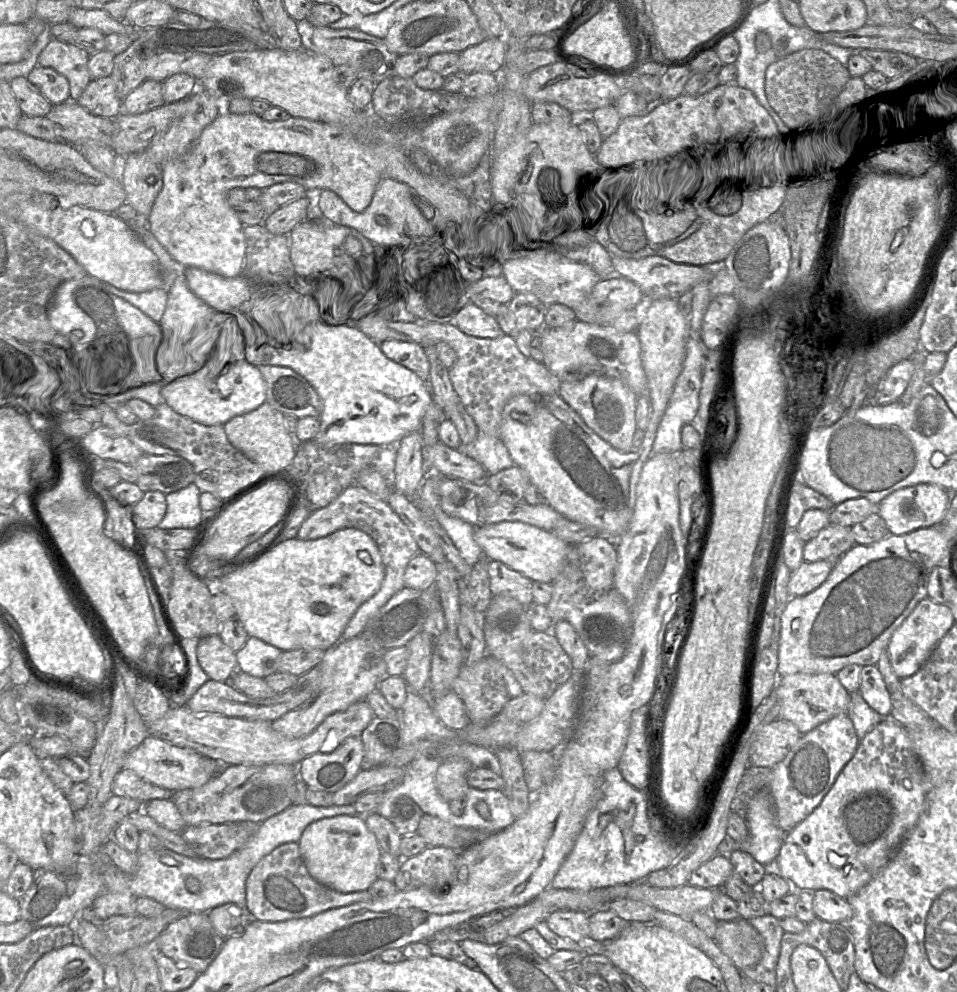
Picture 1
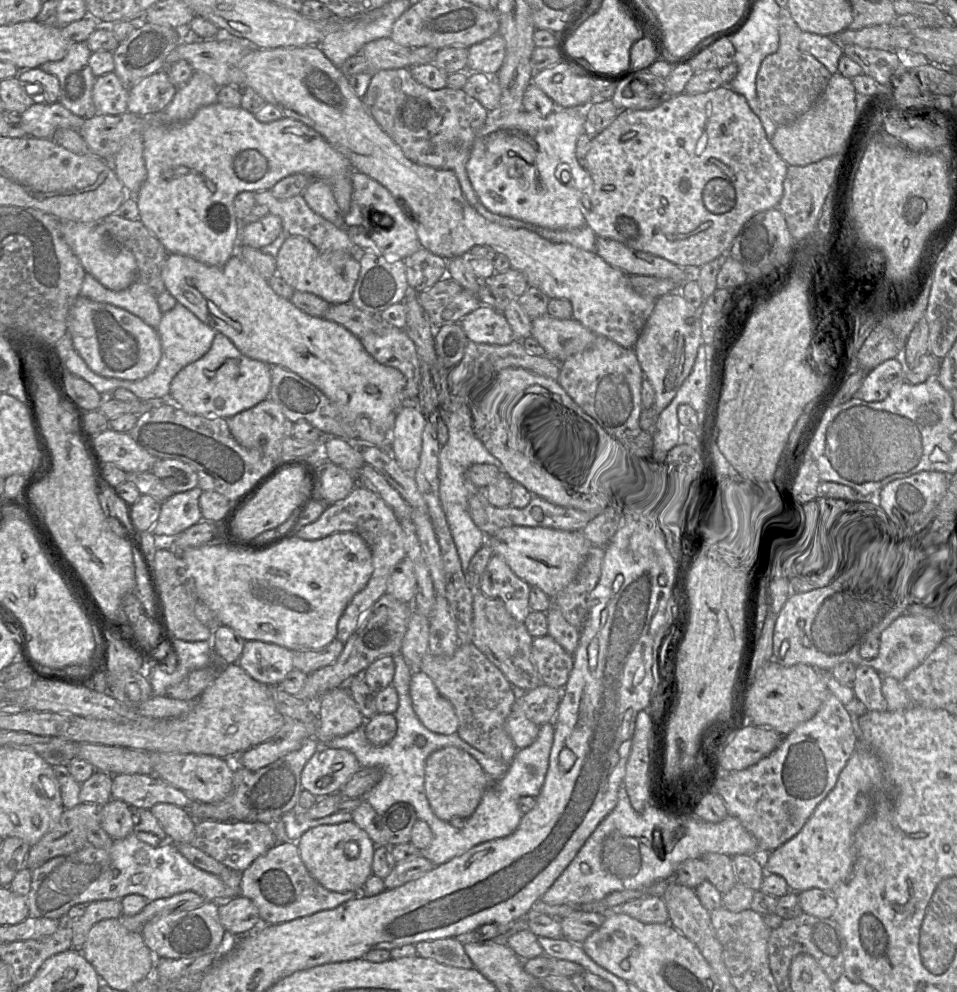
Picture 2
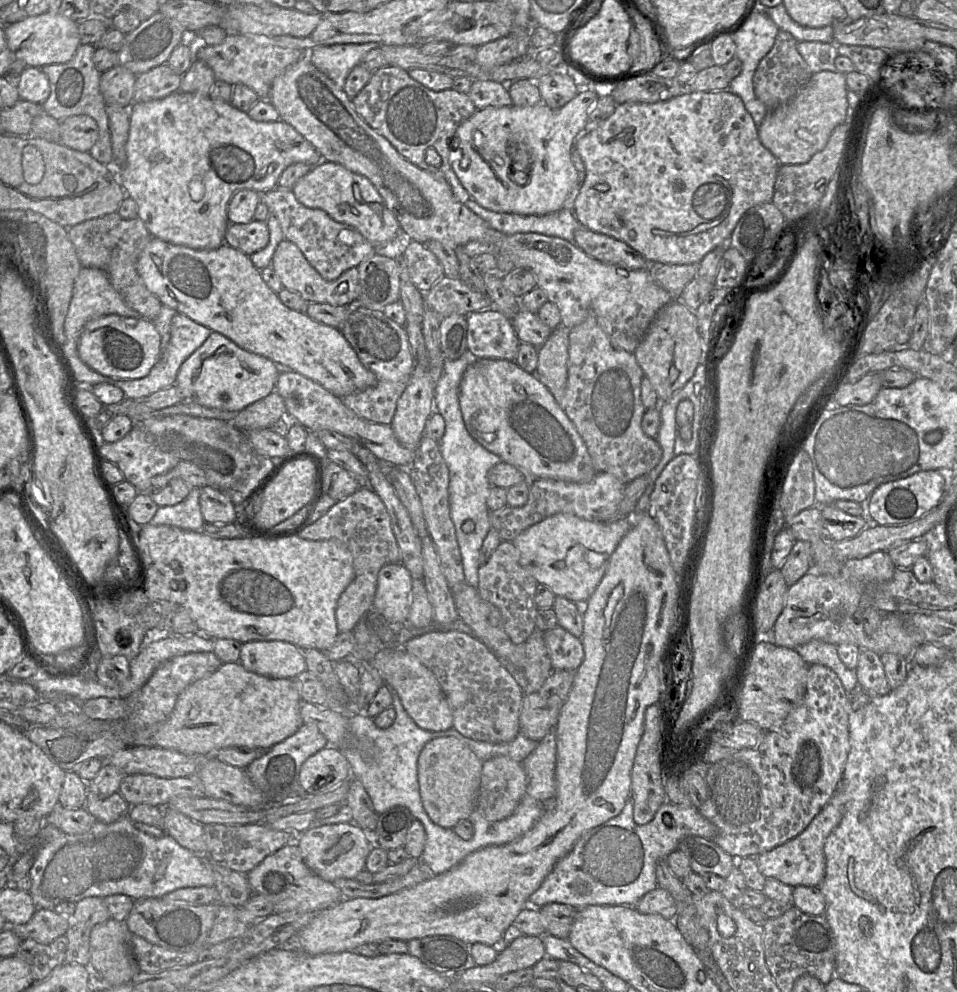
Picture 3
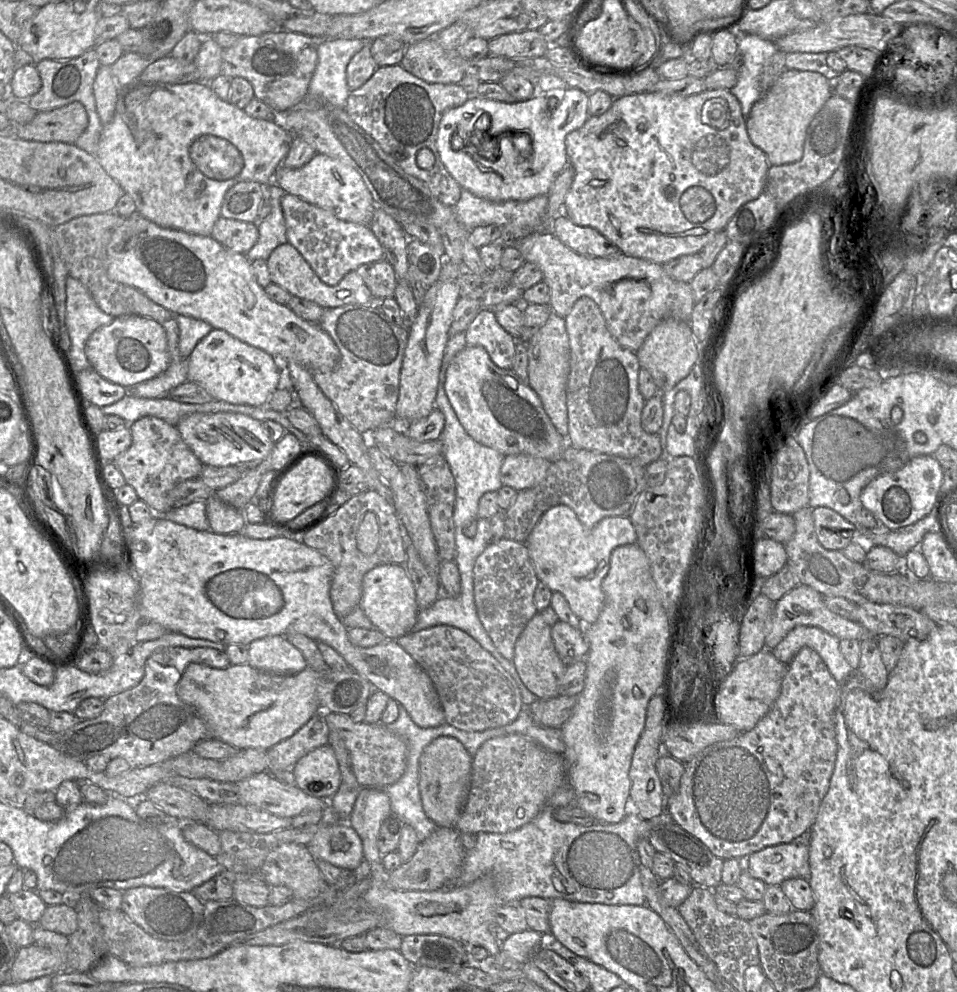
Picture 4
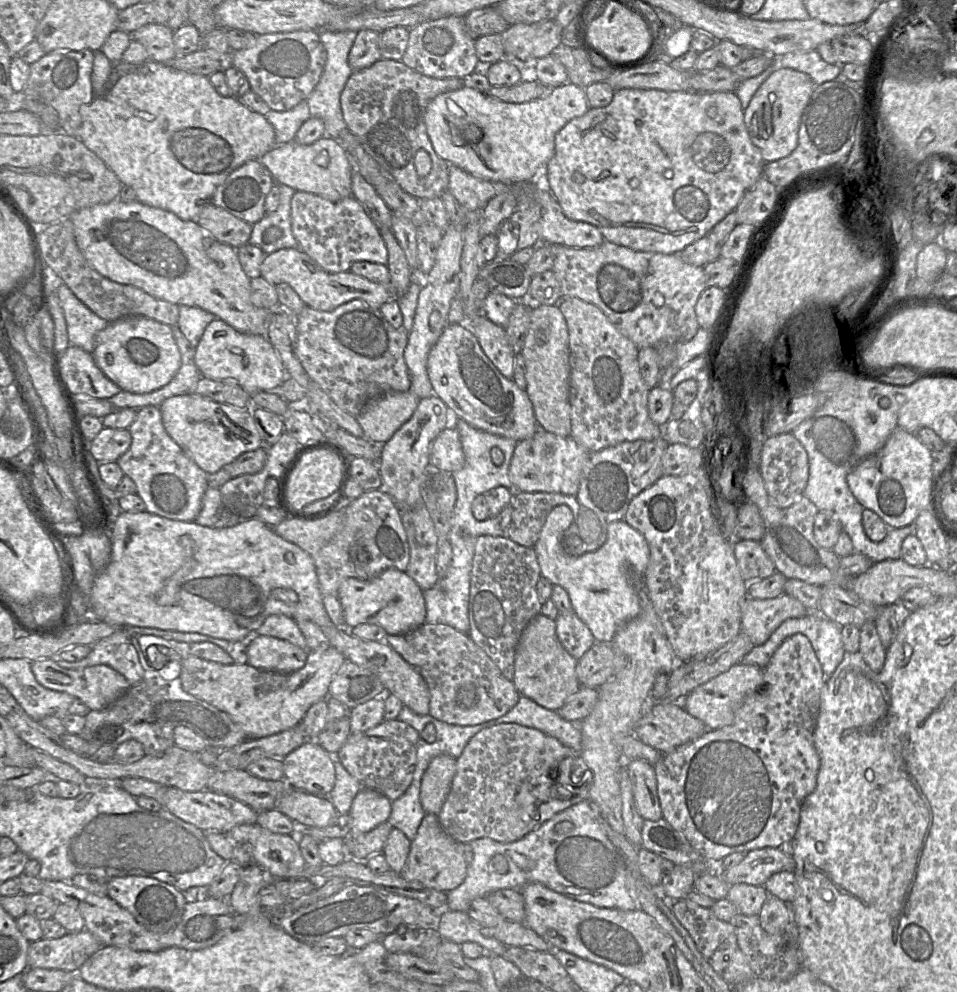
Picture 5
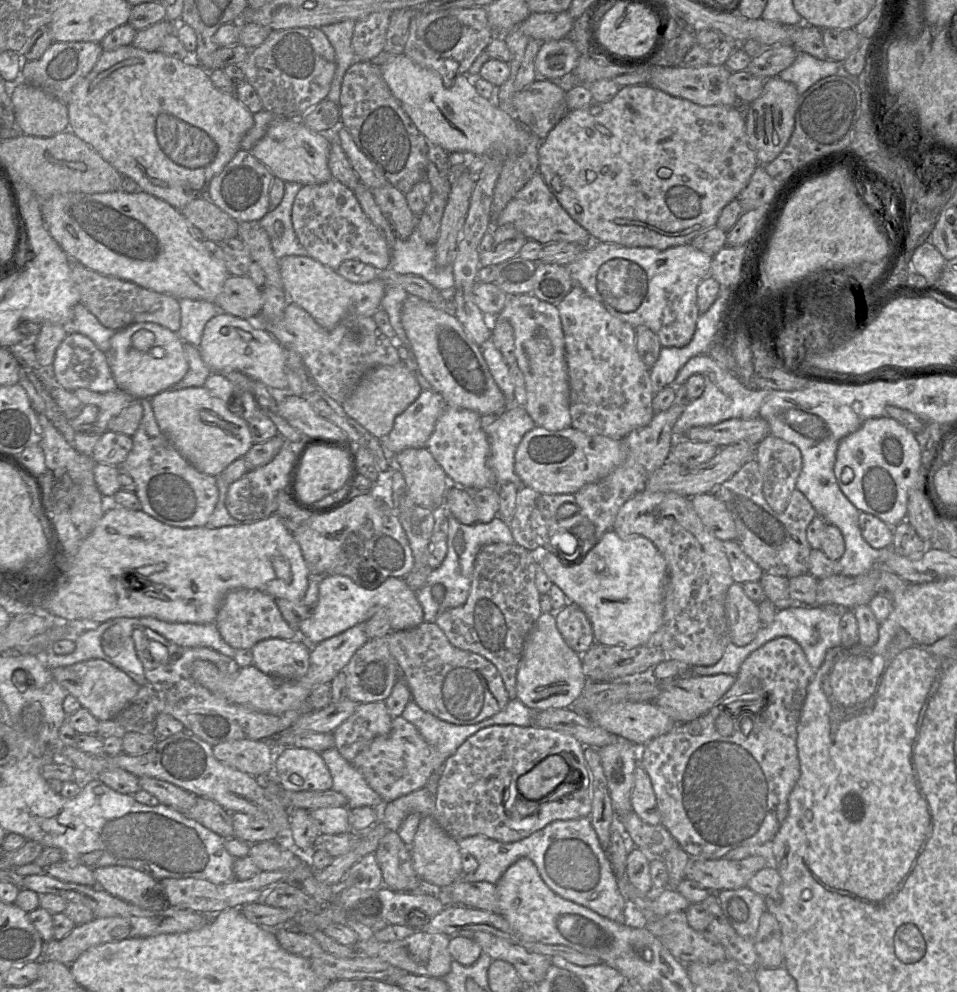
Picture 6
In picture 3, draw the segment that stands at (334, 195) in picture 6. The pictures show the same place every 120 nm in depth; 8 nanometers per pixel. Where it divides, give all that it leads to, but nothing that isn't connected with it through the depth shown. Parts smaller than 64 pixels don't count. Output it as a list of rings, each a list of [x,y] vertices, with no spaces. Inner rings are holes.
[[[275,187],[261,194],[261,200],[268,206],[269,213],[280,222],[284,239],[294,243],[326,281],[336,280],[346,270],[358,267],[364,259],[377,252],[377,248],[356,229],[335,221],[321,209],[304,206],[290,189]]]

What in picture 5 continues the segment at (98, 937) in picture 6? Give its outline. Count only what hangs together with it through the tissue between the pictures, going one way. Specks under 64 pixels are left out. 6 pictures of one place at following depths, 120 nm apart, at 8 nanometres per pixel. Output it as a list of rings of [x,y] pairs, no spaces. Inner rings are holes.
[[[88,930],[67,933],[59,939],[44,939],[30,943],[28,968],[64,970],[74,974],[83,963],[102,947]]]

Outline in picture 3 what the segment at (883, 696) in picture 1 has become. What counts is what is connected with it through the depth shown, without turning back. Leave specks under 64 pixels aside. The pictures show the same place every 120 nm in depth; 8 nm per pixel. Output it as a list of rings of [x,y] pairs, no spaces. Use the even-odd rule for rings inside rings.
[[[861,650],[856,675],[858,684],[871,693],[884,696],[891,691],[881,656],[871,650]]]

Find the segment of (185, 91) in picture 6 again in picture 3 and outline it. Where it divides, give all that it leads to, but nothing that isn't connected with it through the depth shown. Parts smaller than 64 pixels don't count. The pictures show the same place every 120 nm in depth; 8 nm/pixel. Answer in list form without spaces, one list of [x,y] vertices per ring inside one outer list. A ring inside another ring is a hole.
[[[178,90],[162,99],[133,103],[129,108],[129,118],[130,129],[126,143],[126,162],[122,167],[116,169],[115,172],[126,196],[132,198],[137,204],[137,218],[144,223],[152,237],[174,245],[185,246],[196,250],[215,249],[224,244],[225,233],[230,224],[227,217],[227,208],[230,199],[236,192],[243,189],[250,189],[264,194],[277,187],[281,173],[289,165],[305,163],[314,166],[324,161],[314,146],[286,122],[280,119],[274,122],[255,121],[246,112],[236,109],[228,102],[216,100],[211,95],[205,96],[195,93],[185,93]]]

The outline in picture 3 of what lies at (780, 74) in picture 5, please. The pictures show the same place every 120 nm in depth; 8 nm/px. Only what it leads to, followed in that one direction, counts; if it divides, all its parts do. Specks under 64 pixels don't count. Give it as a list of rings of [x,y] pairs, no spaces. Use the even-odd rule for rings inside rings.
[[[831,71],[813,73],[793,98],[767,111],[758,127],[762,145],[782,165],[808,162],[825,147],[833,129],[844,121],[848,110],[847,91],[845,74]]]

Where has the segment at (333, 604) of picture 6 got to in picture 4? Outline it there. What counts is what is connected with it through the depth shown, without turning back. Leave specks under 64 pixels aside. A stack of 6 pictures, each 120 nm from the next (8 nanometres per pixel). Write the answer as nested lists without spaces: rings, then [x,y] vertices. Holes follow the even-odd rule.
[[[382,564],[368,571],[363,578],[362,597],[359,607],[374,628],[388,640],[396,640],[412,631],[419,608],[414,585],[404,565]]]

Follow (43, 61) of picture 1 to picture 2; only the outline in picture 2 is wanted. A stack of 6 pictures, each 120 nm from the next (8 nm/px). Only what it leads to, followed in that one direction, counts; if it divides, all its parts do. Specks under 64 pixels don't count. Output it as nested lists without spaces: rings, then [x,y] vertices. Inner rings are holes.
[[[73,42],[62,60],[46,62],[40,66],[44,72],[58,78],[58,102],[85,119],[96,115],[92,90],[97,77],[89,66],[91,53],[86,42]]]

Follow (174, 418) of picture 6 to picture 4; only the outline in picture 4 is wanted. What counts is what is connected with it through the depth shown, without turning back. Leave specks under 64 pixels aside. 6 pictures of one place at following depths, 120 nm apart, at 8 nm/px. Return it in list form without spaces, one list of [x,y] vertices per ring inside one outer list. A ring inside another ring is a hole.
[[[194,413],[182,418],[176,428],[204,466],[257,464],[270,454],[275,444],[264,430],[262,422],[241,413]]]

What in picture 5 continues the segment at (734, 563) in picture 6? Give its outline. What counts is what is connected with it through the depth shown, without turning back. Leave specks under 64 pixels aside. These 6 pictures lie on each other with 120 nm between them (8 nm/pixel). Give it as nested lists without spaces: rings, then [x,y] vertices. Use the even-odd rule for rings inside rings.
[[[741,540],[733,545],[733,550],[741,577],[746,583],[762,580],[776,572],[760,541]]]

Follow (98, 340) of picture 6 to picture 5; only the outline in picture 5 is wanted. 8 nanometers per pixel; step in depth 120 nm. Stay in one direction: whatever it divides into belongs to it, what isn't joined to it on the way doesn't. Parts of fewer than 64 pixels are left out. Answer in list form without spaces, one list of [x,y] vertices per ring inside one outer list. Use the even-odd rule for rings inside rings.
[[[58,282],[57,296],[70,345],[92,354],[96,346],[95,336],[107,327],[108,322],[87,308],[64,283]]]

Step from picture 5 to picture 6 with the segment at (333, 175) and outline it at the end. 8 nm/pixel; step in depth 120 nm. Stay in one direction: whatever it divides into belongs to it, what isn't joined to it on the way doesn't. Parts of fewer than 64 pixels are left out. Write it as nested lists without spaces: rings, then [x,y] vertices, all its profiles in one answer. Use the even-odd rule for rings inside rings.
[[[276,116],[250,153],[284,182],[323,184],[333,178],[328,166],[330,144],[329,134],[313,132],[299,119]]]

